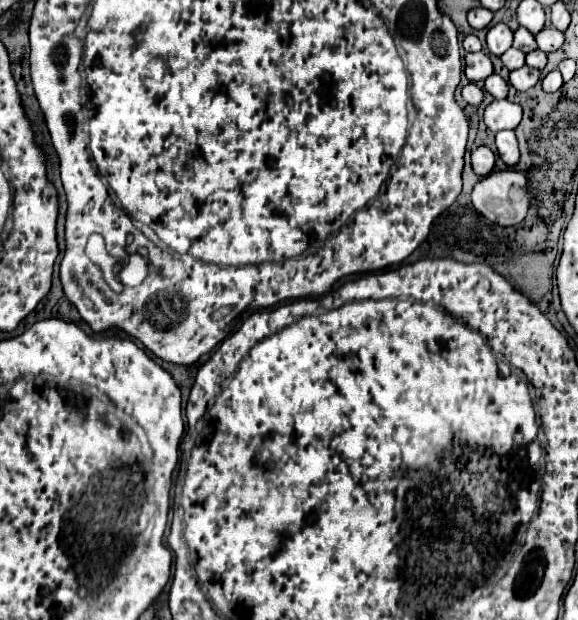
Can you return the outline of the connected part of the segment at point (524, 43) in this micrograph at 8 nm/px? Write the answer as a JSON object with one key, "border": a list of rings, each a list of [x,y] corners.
{"border":[[[518,28],[516,32],[514,32],[514,48],[518,48],[518,50],[522,50],[522,52],[532,52],[532,50],[536,50],[538,46],[536,46],[536,40],[534,40],[534,36],[526,30],[526,28]]]}

